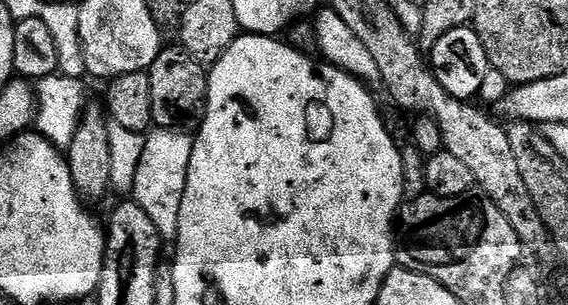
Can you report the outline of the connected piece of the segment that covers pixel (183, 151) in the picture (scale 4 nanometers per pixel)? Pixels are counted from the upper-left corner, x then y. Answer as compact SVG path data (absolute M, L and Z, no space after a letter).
M153 129L145 137L141 163L138 164L132 189L133 201L150 216L161 239L168 244L175 243L178 236L178 216L181 215L182 196L185 195L193 144L193 137L185 131Z

